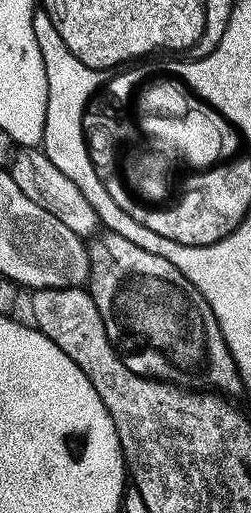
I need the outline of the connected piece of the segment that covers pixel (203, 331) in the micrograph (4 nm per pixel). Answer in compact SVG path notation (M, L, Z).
M103 230L95 234L89 240L88 250L88 290L100 309L107 329L114 327L114 319L122 326L122 363L128 365L132 373L172 383L183 389L209 388L210 371L202 367L202 358L206 351L225 356L226 342L208 301L204 301L204 297L188 281L188 277L184 277L184 273L180 273L180 269L176 269L172 261L164 261L164 257L148 253L148 249L140 249L140 245L132 245L128 237L120 237L114 231Z

